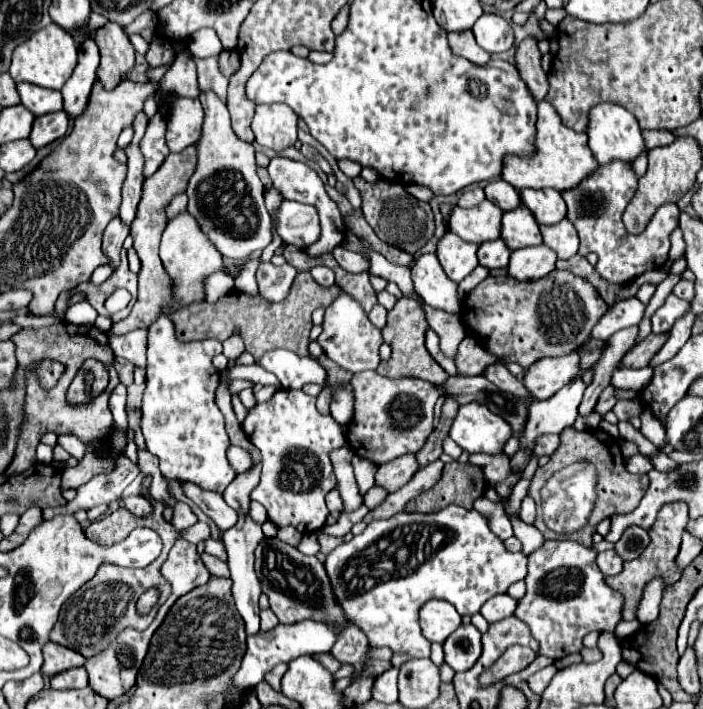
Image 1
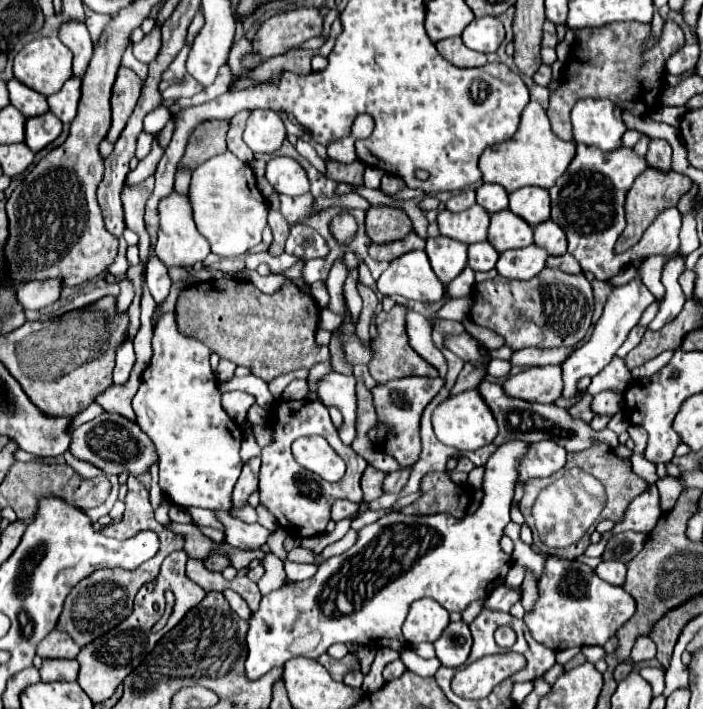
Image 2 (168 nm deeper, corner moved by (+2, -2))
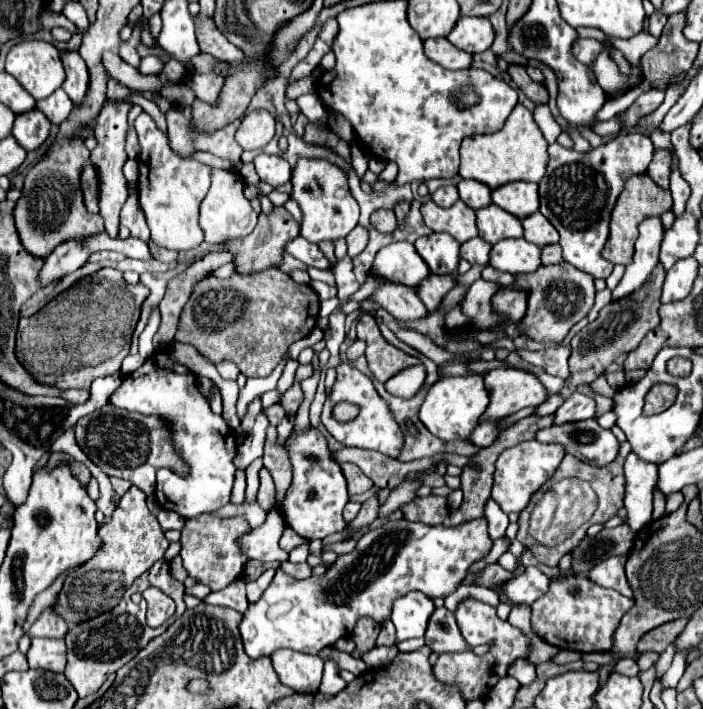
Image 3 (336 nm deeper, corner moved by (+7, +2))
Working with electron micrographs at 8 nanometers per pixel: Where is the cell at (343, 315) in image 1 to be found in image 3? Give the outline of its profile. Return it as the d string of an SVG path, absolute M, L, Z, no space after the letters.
M299 159L297 167L293 169L293 191L291 197L299 203L303 211L303 225L301 225L301 235L307 237L313 243L321 241L337 241L347 237L353 227L357 227L359 219L359 205L351 197L349 187L347 187L347 177L343 171L329 161L317 161L317 159Z

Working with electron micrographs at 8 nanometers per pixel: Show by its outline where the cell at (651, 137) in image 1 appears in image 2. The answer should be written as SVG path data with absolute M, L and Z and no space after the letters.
M652 139L650 149L646 153L646 161L650 167L668 173L672 169L672 149L664 139Z

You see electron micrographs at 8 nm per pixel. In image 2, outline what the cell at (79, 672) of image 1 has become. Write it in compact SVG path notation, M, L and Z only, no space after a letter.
M50 659L40 667L42 681L76 681L78 677L78 661L76 659Z

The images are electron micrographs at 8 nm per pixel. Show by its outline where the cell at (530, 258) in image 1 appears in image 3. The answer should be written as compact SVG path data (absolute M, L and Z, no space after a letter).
M505 239L493 245L489 263L507 273L533 273L541 265L541 247L527 239Z

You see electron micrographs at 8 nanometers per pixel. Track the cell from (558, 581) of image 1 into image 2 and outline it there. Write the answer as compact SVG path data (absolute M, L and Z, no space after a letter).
M546 557L542 579L538 581L540 597L532 613L524 615L532 637L550 649L568 649L584 645L604 645L634 615L636 603L622 587L602 581L594 569L578 561Z

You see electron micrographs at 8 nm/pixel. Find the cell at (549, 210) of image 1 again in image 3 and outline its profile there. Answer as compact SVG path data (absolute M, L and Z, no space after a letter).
M527 181L507 183L507 185L497 187L491 193L491 197L495 205L509 211L511 215L517 215L519 219L529 217L535 211L539 211L539 193L537 193L535 183L527 183Z

